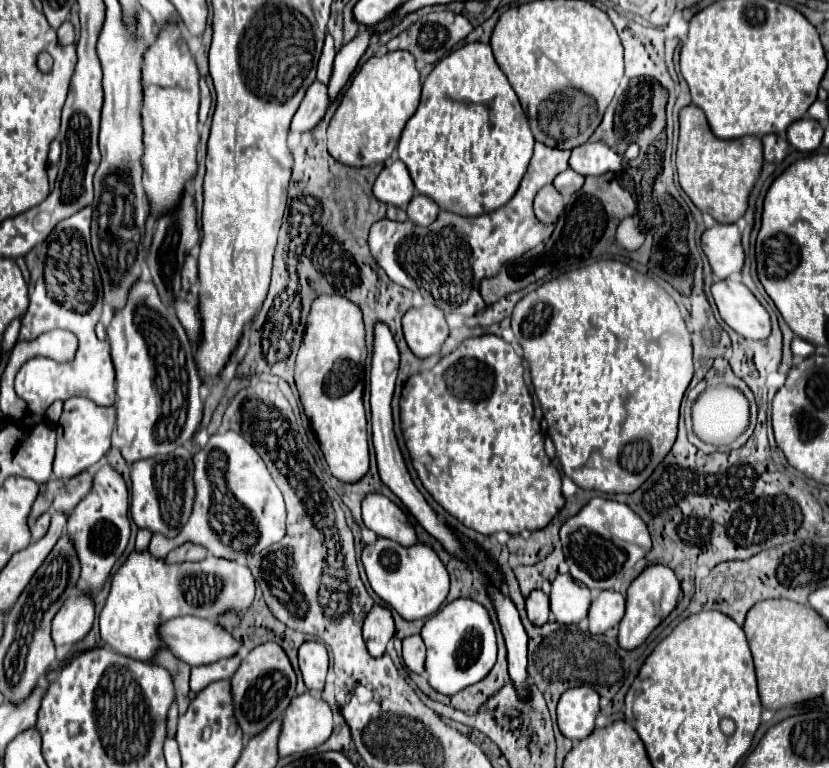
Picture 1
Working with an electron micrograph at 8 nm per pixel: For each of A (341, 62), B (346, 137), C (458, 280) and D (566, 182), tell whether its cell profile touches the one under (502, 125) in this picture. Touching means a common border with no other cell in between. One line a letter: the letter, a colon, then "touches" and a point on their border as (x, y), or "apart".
A: apart
B: touches (412, 114)
C: touches (500, 206)
D: apart

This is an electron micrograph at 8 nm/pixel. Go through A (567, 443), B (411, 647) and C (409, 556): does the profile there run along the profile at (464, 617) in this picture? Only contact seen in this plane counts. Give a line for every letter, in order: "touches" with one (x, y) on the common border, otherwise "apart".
A: apart
B: touches (426, 651)
C: touches (433, 614)

